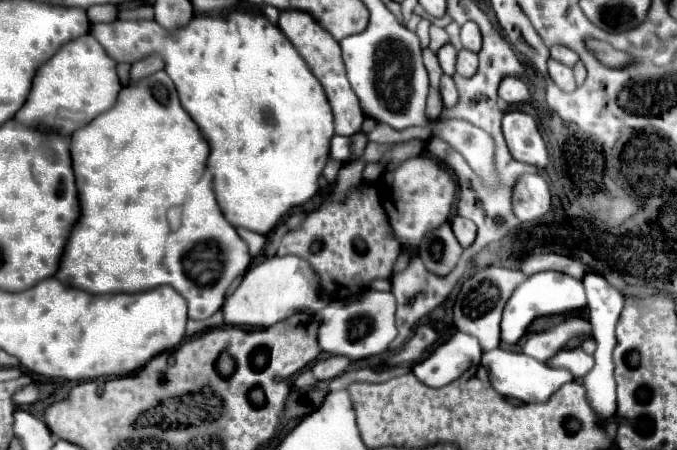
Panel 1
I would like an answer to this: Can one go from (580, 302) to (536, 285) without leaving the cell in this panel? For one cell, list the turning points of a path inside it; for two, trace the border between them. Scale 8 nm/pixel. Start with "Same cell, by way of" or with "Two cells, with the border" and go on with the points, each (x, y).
Same cell, by way of (558, 294)

